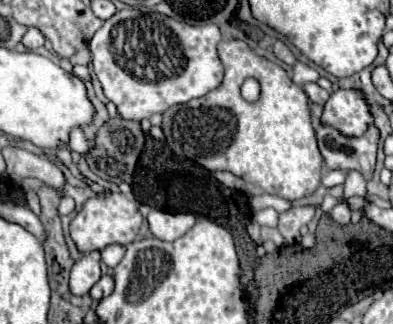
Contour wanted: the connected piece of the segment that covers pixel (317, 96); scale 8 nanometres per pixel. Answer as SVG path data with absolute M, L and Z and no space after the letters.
M306 83L304 91L310 97L310 101L314 101L318 105L324 105L324 101L330 97L330 93L326 89L322 89L318 83Z

